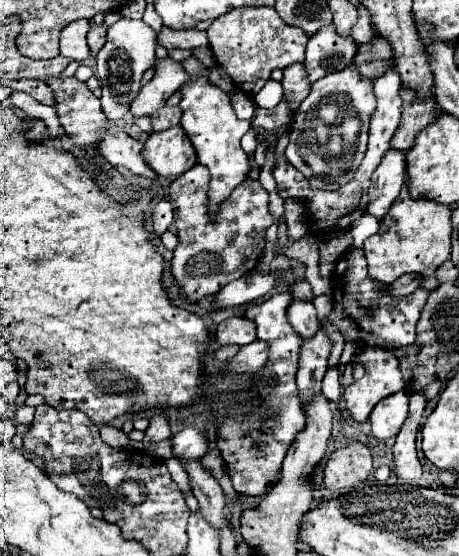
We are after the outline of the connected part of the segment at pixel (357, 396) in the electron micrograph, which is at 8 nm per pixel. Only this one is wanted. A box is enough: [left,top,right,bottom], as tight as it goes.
[343,347,405,423]

